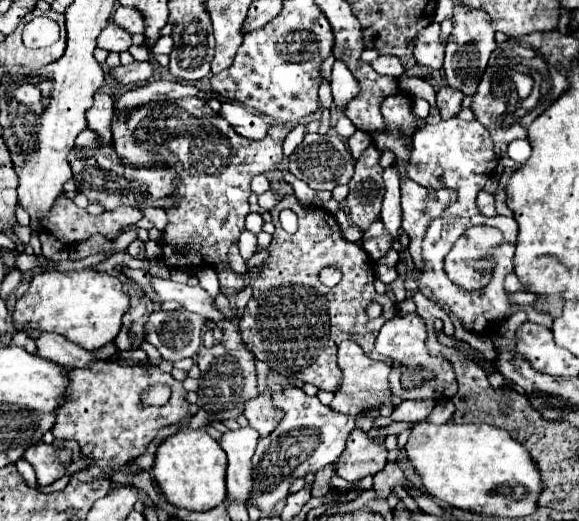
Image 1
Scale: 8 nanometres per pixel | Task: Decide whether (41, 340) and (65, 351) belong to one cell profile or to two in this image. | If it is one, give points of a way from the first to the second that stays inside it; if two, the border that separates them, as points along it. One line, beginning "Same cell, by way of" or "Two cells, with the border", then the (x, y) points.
Same cell, by way of (53, 346)

